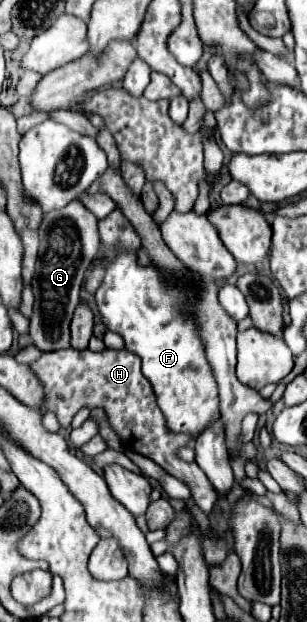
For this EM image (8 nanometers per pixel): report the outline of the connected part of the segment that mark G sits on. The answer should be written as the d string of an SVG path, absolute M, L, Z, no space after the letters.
M75 199L63 209L53 209L43 215L39 225L39 259L35 263L33 285L33 315L29 335L35 347L41 351L59 351L69 347L69 323L79 303L79 289L85 279L85 271L91 267L99 251L99 233L95 215Z

